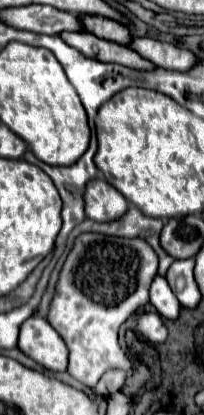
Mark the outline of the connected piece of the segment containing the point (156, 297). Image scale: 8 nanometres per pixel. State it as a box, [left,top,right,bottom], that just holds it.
[150,276,182,320]

